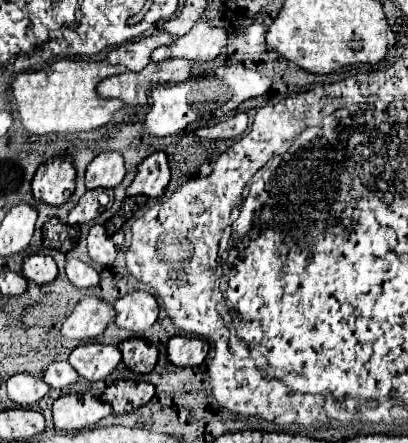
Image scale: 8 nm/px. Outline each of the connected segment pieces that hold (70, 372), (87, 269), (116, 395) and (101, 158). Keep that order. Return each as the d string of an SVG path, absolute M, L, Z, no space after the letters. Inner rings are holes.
M59 360L51 362L45 368L45 372L43 372L43 380L51 388L67 388L73 382L77 382L77 378L79 378L79 374L75 372L75 368L67 360L63 360L63 362L59 362Z
M75 258L67 260L65 272L67 272L67 278L71 280L71 284L75 284L79 288L89 288L89 286L95 286L99 282L97 270L81 260L75 260Z
M117 380L101 394L105 402L111 404L115 414L131 412L143 404L147 404L155 396L155 386L149 382L133 382L133 380Z
M103 152L91 160L85 174L85 184L93 188L115 188L125 178L125 162L119 152Z

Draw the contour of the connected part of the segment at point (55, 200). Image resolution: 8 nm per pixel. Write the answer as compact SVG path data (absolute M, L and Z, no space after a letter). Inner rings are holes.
M51 158L41 164L33 178L33 194L51 206L61 206L75 192L75 166L71 158Z

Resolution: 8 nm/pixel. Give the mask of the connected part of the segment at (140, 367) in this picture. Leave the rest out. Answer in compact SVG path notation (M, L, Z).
M129 338L117 346L123 354L123 362L137 374L147 374L155 368L159 350L145 338Z

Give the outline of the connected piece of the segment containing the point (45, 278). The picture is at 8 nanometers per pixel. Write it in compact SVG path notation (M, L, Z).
M31 254L23 258L21 274L35 284L49 284L57 278L57 264L51 256L45 254Z

